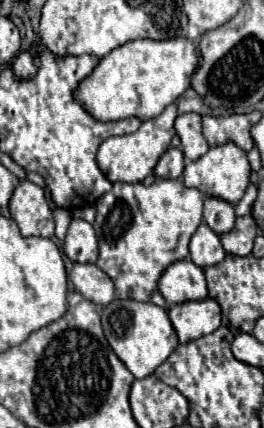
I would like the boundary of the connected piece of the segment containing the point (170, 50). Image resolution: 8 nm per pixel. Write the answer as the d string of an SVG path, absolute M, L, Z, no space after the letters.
M132 40L104 56L98 66L78 84L78 88L74 90L74 98L88 114L92 114L100 122L114 122L130 116L150 120L182 96L182 92L190 86L190 76L194 74L196 66L196 40Z

